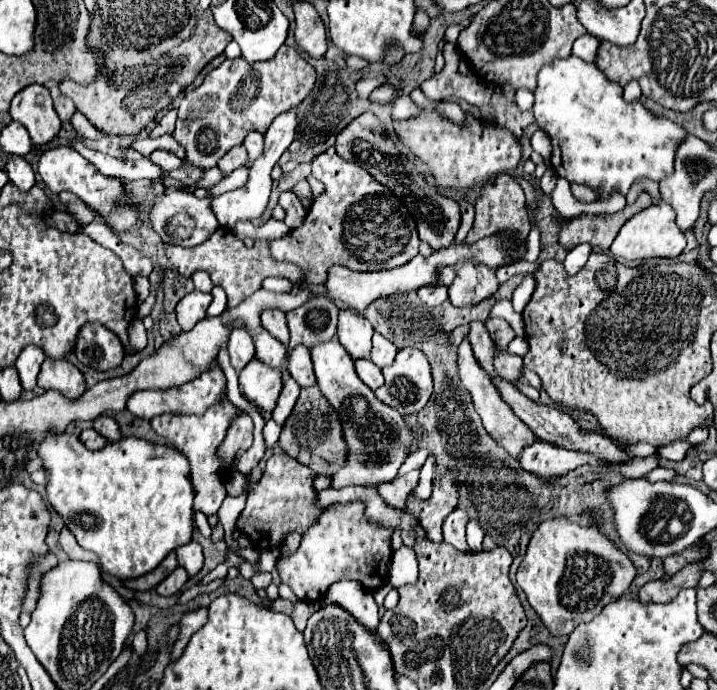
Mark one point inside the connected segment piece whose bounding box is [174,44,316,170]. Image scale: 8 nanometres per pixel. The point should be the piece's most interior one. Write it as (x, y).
(236, 98)

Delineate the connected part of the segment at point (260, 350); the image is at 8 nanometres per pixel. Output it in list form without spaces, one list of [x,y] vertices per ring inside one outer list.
[[[260,330],[254,338],[256,344],[256,358],[268,366],[282,366],[286,360],[286,346],[282,342],[278,342],[270,332]]]

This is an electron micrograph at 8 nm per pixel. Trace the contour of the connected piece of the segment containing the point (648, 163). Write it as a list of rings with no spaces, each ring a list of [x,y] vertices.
[[[570,56],[570,58],[556,58],[542,66],[538,72],[538,86],[534,90],[534,116],[538,126],[554,140],[554,146],[560,154],[560,172],[568,182],[576,184],[588,184],[596,190],[600,190],[602,198],[606,198],[612,190],[618,190],[622,194],[628,192],[628,188],[638,178],[650,178],[660,180],[662,176],[672,172],[674,164],[674,152],[676,146],[688,132],[666,120],[658,118],[652,112],[648,112],[642,102],[628,104],[622,98],[622,86],[616,82],[608,82],[604,74],[594,64],[584,62],[582,58]]]

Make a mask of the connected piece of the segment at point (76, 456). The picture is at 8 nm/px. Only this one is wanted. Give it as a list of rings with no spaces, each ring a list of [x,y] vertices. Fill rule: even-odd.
[[[48,432],[38,446],[38,456],[48,474],[46,500],[50,508],[64,520],[64,526],[82,548],[96,552],[108,574],[120,580],[138,578],[154,570],[174,548],[190,542],[194,528],[194,486],[190,482],[188,460],[178,450],[142,438],[122,438],[114,444],[106,444],[98,452],[90,452],[76,434]]]

